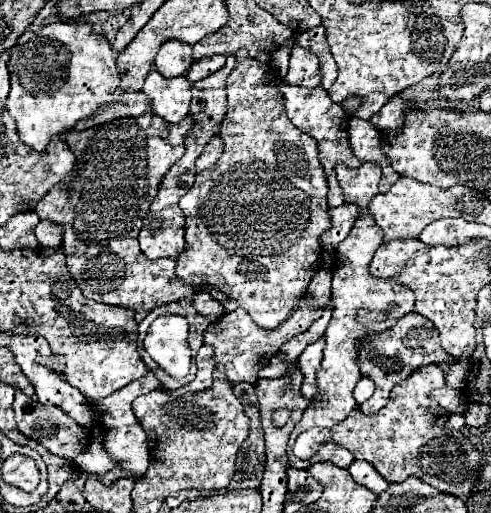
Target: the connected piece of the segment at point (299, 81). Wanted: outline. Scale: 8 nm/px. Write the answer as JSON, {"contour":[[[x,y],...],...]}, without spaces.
{"contour":[[[296,38],[286,40],[290,48],[290,70],[286,74],[286,82],[294,86],[306,86],[306,88],[316,88],[320,84],[320,68],[318,68],[318,58],[302,48]]]}

